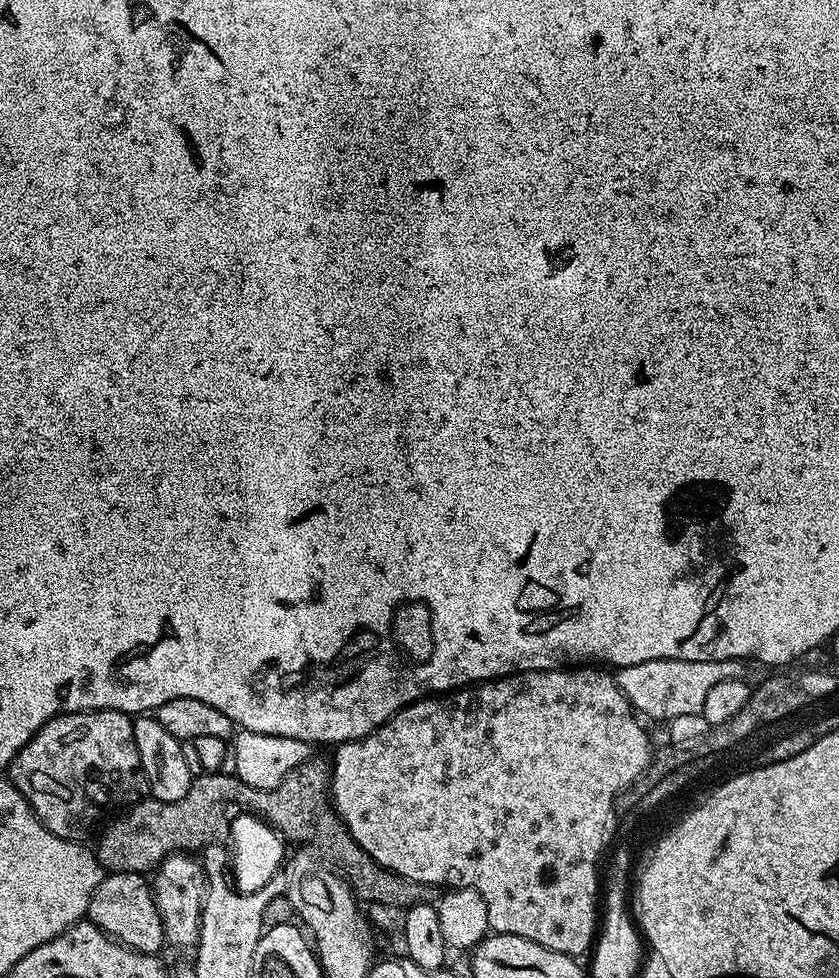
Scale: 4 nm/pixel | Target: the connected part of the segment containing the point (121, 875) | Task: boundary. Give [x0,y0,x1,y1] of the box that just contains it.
[87,872,165,954]

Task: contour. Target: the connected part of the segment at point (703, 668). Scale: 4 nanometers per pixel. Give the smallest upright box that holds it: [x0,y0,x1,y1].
[615,660,745,722]

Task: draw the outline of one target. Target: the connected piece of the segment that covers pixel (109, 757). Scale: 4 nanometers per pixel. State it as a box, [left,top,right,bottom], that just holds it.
[7,710,149,841]

